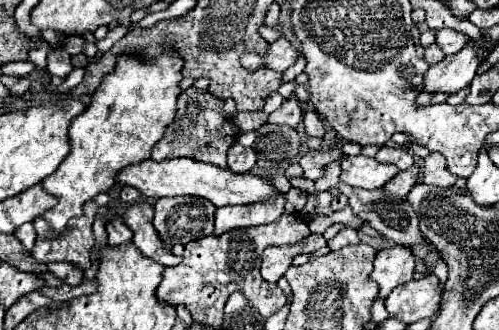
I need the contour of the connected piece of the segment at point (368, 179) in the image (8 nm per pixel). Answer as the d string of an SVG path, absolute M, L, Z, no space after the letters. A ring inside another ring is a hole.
M345 157L341 161L341 181L351 187L379 189L399 173L395 165L383 165L373 157Z

